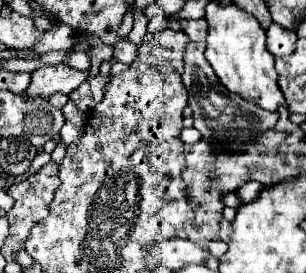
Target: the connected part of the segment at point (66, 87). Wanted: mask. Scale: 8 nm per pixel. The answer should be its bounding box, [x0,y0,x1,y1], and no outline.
[26,64,88,96]

